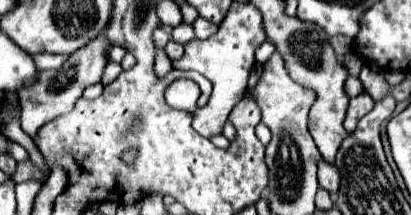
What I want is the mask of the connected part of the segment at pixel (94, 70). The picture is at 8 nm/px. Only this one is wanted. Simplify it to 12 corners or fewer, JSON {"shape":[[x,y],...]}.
{"shape":[[106,30],[58,70],[18,92],[22,130],[34,138],[100,82]]}

